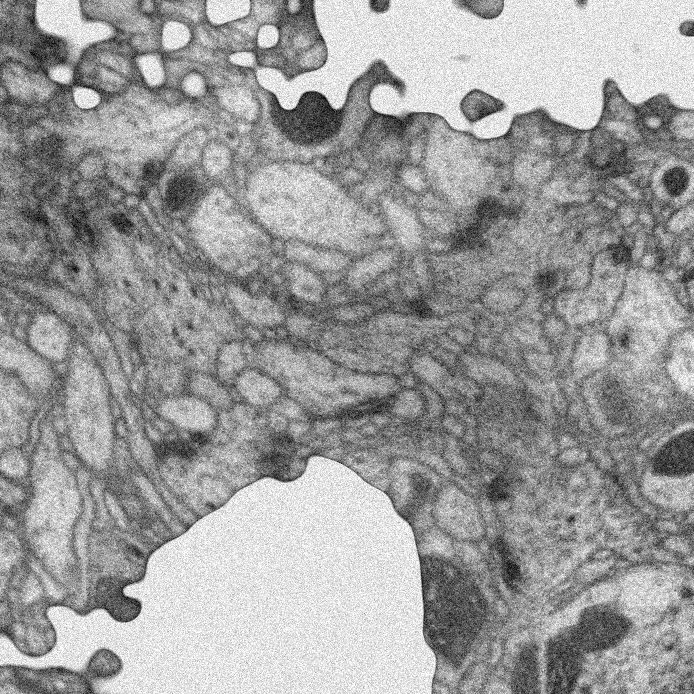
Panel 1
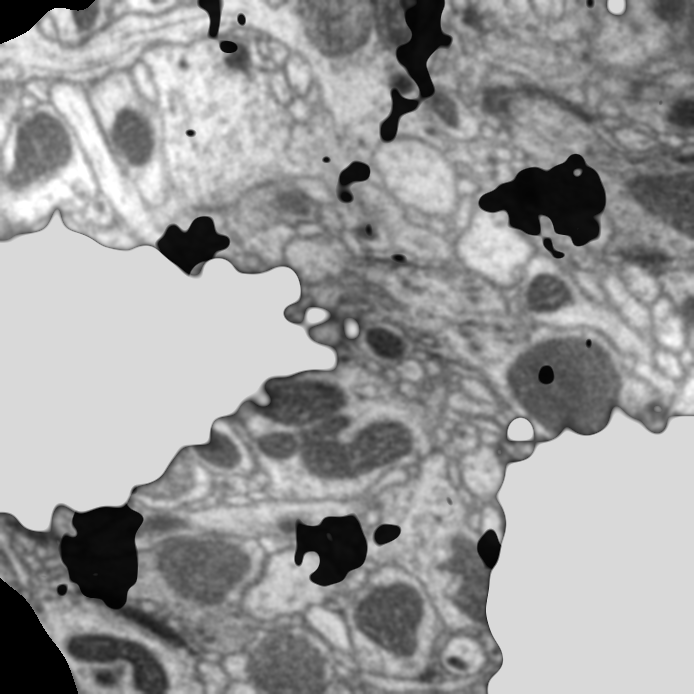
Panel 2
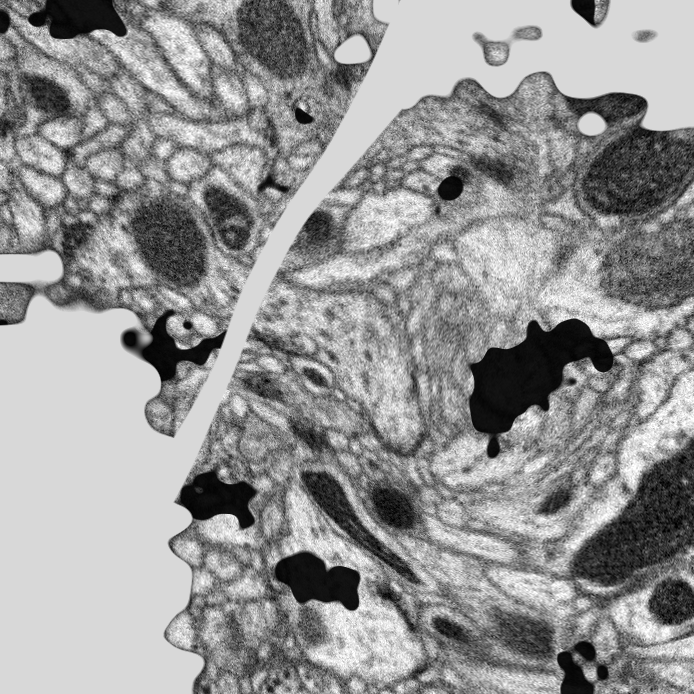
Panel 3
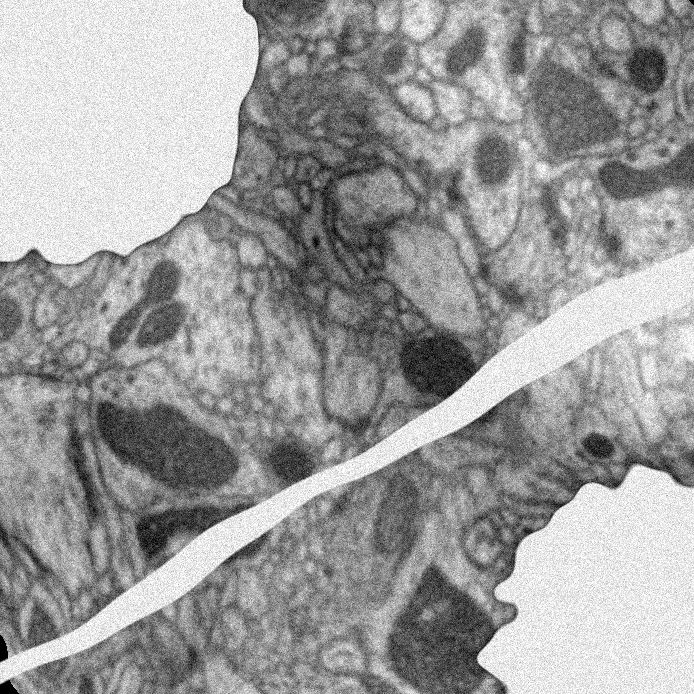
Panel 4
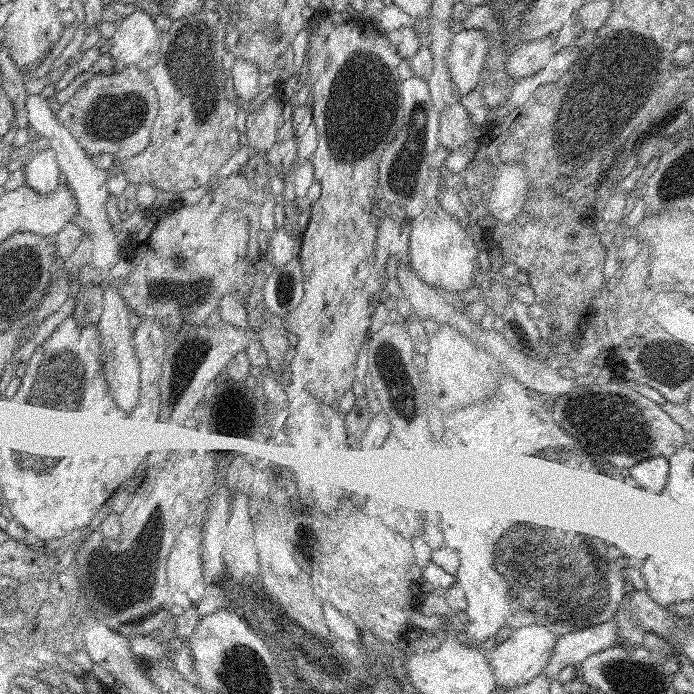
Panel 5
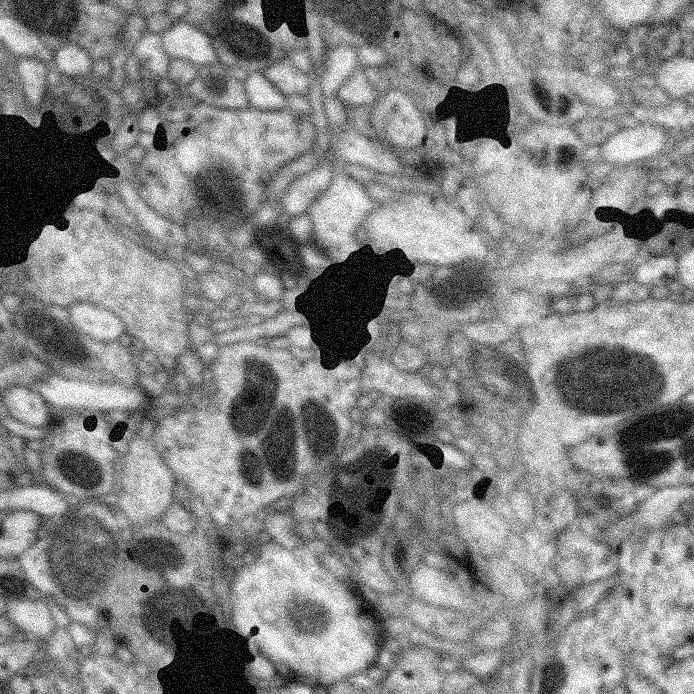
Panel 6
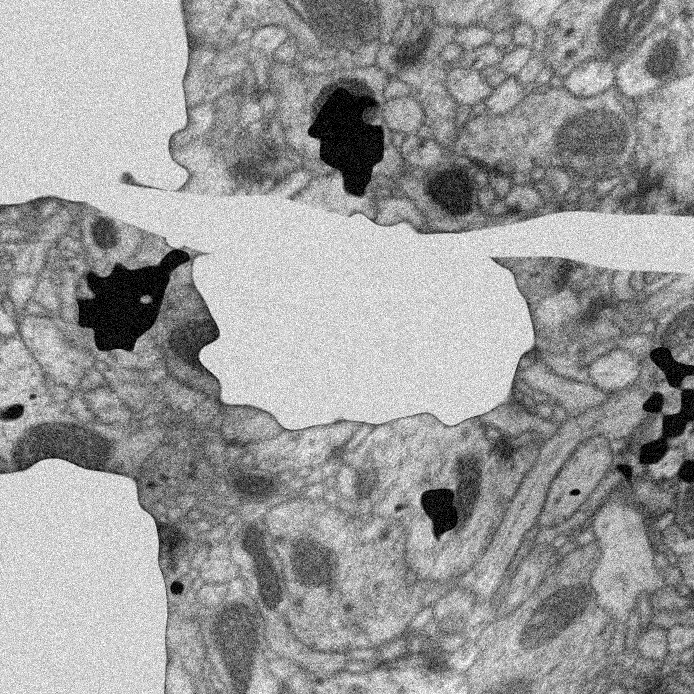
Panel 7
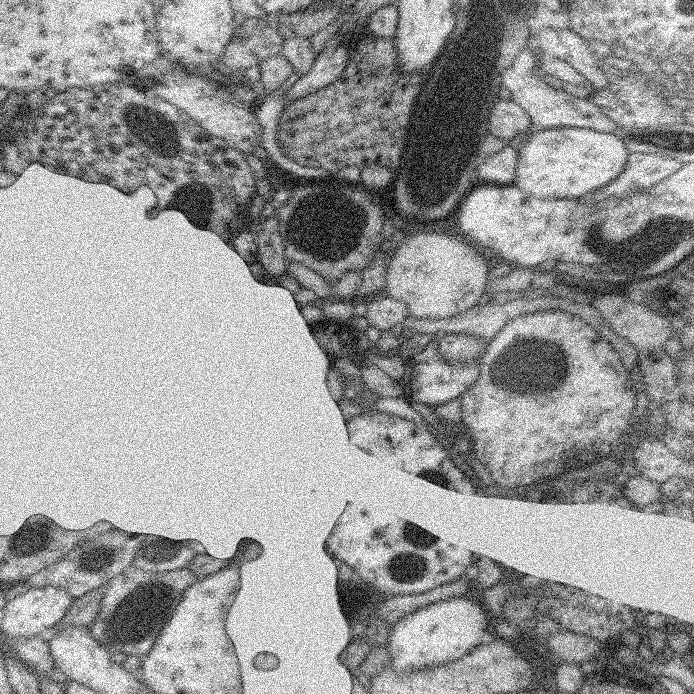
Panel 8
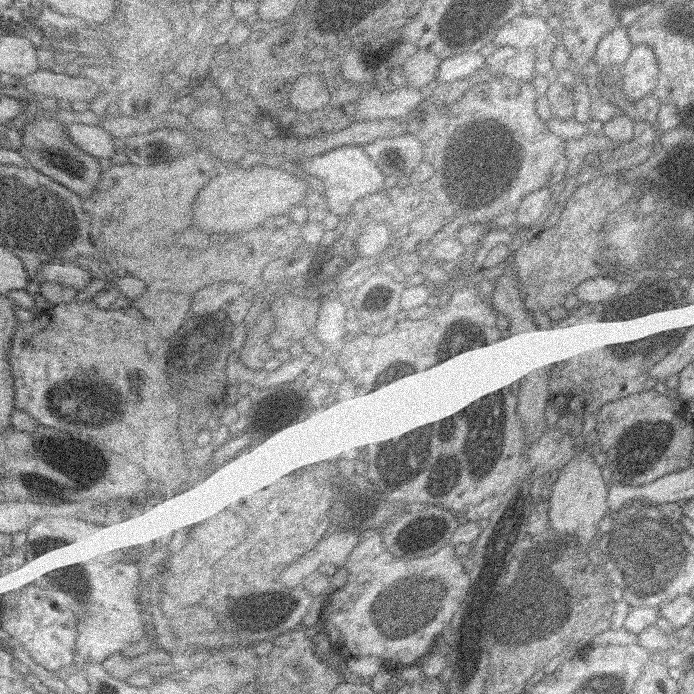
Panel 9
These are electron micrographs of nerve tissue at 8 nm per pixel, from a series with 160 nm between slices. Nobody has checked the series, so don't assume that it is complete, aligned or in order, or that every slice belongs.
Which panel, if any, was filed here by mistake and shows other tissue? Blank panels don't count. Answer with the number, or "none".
8

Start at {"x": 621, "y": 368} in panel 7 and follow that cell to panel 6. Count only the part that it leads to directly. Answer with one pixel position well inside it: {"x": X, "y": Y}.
{"x": 99, "y": 324}

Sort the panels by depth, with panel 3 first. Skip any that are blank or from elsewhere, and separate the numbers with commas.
3, 5, 2, 9, 6, 4, 7, 1

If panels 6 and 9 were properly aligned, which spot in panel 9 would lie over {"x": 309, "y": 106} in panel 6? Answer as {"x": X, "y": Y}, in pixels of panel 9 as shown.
{"x": 402, "y": 85}

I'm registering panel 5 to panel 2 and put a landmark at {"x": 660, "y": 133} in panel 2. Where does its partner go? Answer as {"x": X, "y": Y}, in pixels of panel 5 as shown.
{"x": 645, "y": 181}

